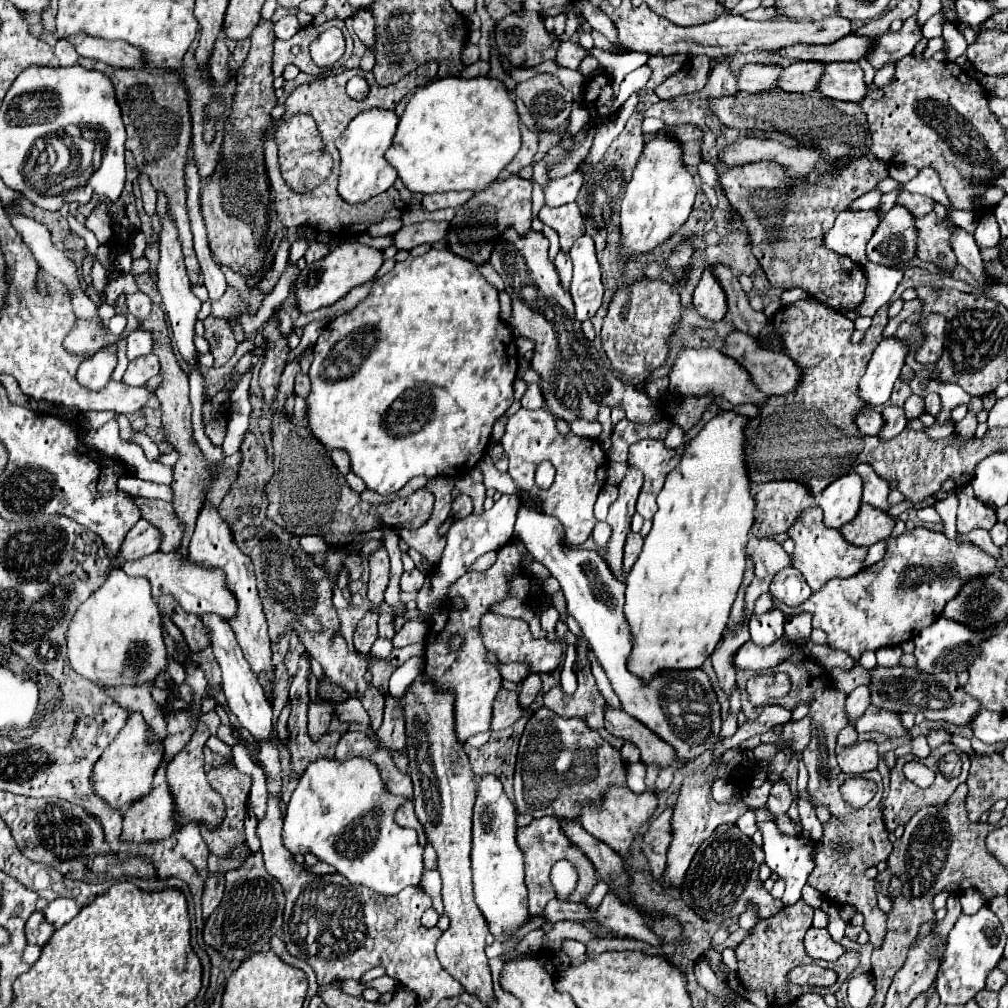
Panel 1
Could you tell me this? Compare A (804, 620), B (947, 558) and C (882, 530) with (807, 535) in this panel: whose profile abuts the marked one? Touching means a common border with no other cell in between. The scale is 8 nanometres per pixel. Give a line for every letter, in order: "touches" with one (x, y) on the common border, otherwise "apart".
A: apart
B: touches (838, 577)
C: touches (852, 542)

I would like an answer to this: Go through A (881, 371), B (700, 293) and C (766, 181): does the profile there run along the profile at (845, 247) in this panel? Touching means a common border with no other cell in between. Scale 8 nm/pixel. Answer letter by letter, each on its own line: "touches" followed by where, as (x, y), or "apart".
A: apart
B: apart
C: touches (834, 250)

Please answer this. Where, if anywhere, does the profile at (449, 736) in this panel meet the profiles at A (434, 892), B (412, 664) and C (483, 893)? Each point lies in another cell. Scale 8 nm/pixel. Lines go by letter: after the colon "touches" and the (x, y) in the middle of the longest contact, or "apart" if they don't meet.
A: touches (441, 890)
B: touches (411, 682)
C: touches (471, 869)

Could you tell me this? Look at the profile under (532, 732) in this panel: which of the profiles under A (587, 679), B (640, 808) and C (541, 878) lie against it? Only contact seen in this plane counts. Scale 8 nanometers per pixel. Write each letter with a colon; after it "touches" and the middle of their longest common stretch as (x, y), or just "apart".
A: touches (586, 725)
B: touches (609, 788)
C: touches (549, 815)

